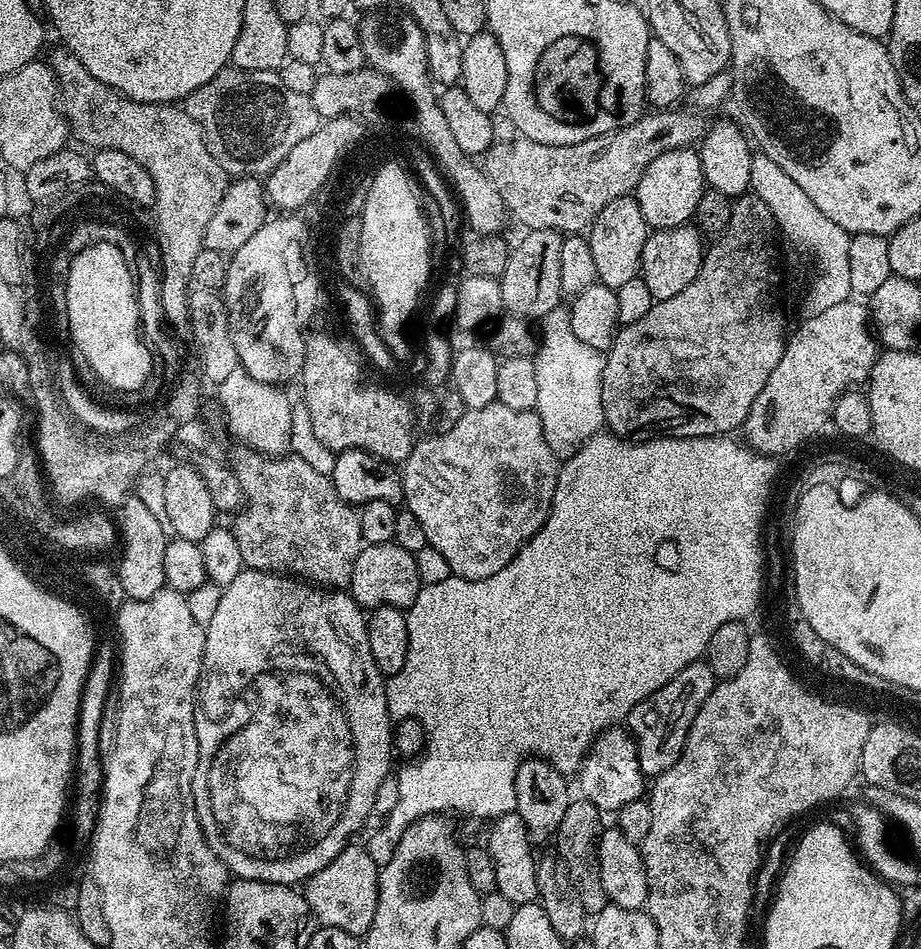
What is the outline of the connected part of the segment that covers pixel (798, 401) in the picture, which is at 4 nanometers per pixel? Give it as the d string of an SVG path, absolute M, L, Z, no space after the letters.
M850 298L846 302L838 302L838 306L822 310L822 314L801 319L796 333L787 337L782 358L778 358L778 366L774 366L774 372L762 386L762 394L754 398L754 406L750 406L750 414L746 414L742 425L742 433L744 432L745 436L743 439L752 451L757 448L763 448L765 451L784 451L794 444L799 444L804 436L808 436L824 420L825 412L828 411L828 405L836 392L848 392L867 381L876 364L878 340L870 327L869 309L865 305L863 308L859 303L863 304L859 299Z

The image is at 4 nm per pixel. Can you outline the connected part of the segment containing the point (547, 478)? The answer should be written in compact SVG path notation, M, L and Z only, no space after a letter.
M498 402L490 406L482 406L482 410L469 408L454 422L450 430L428 436L425 440L417 439L412 445L412 453L402 462L402 475L404 477L404 498L403 503L407 511L418 518L422 525L422 530L426 533L428 547L438 550L438 554L446 557L446 562L450 562L450 570L454 576L461 576L467 580L477 580L478 578L490 578L490 574L498 574L502 566L518 554L521 546L544 525L544 519L550 514L550 506L554 502L554 490L556 489L556 474L558 471L558 461L554 450L550 450L550 445L546 443L546 434L542 430L540 415L535 410L510 410L510 406L502 406Z

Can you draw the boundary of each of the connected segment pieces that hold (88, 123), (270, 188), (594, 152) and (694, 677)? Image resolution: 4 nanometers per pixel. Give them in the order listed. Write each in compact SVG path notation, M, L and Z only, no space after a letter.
M59 50L50 57L52 73L56 76L58 100L62 105L65 120L68 122L71 135L76 136L84 144L89 144L89 149L122 150L122 154L130 154L134 162L138 162L150 174L154 182L154 213L156 212L156 240L160 243L160 256L164 259L164 269L158 272L158 301L164 316L176 328L187 329L188 298L193 287L192 267L194 258L204 249L204 235L206 225L210 218L214 218L214 210L218 210L218 202L222 202L224 191L228 189L230 177L228 173L218 166L214 154L206 150L206 142L198 122L186 114L183 107L176 104L147 104L134 102L126 98L115 88L106 86L106 82L98 82L86 66L73 52Z
M335 116L325 119L310 138L302 138L272 173L269 173L264 184L264 195L267 203L272 204L284 214L292 214L303 204L308 204L315 198L316 192L325 187L327 183L330 166L335 163L336 158L342 158L345 150L355 150L355 144L359 137L364 137L364 123L361 119L353 116Z
M673 106L667 110L652 110L641 114L634 122L630 122L630 126L586 138L586 142L574 142L570 146L546 146L542 142L523 138L501 139L488 149L483 157L482 167L494 182L505 209L511 215L513 212L517 222L525 224L525 229L549 228L561 234L580 234L592 227L594 218L602 210L602 206L606 206L606 202L614 202L614 198L635 193L646 166L650 166L650 162L654 162L658 154L678 148L691 148L704 139L705 117L695 110L683 112L682 109L683 107Z
M700 658L693 661L686 670L674 674L662 690L654 690L650 698L638 702L634 710L630 710L626 721L627 731L632 734L632 741L638 750L638 762L645 777L661 776L682 754L682 746L686 746L686 734L690 734L690 726L706 698L717 686L717 678L710 666Z

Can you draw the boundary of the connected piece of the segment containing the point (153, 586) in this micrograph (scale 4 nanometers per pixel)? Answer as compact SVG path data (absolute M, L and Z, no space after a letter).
M129 494L118 505L118 511L123 515L122 521L118 523L118 540L122 545L119 549L121 552L118 581L123 595L130 600L154 598L154 594L158 594L166 586L162 570L162 554L166 554L169 537L162 530L158 518L154 518L154 513L146 507L146 502L142 502L142 498Z

